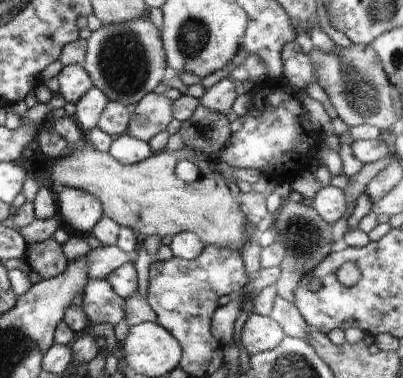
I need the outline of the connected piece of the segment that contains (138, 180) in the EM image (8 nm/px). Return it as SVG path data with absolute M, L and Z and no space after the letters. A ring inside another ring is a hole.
M80 142L75 147L71 147L66 156L61 158L46 159L46 154L40 152L40 157L33 152L32 156L27 155L27 164L31 163L31 171L28 178L36 180L39 188L44 186L50 188L57 195L63 188L79 188L86 190L91 194L96 194L102 200L106 217L112 218L120 227L130 228L132 231L145 234L147 237L158 235L160 237L171 236L184 232L194 232L198 236L198 240L205 246L212 244L218 248L228 248L228 250L236 250L242 255L244 246L248 246L252 242L253 237L258 238L259 232L255 230L255 225L250 223L248 216L238 208L234 196L230 194L226 180L222 180L222 176L216 172L216 157L208 160L204 153L194 150L188 150L184 147L182 150L163 151L153 153L147 160L134 165L124 165L112 158L111 153L102 152L94 146L87 145L85 149L80 149ZM189 159L194 162L194 166L200 170L199 178L196 182L182 182L176 178L174 174L174 166L180 160Z

